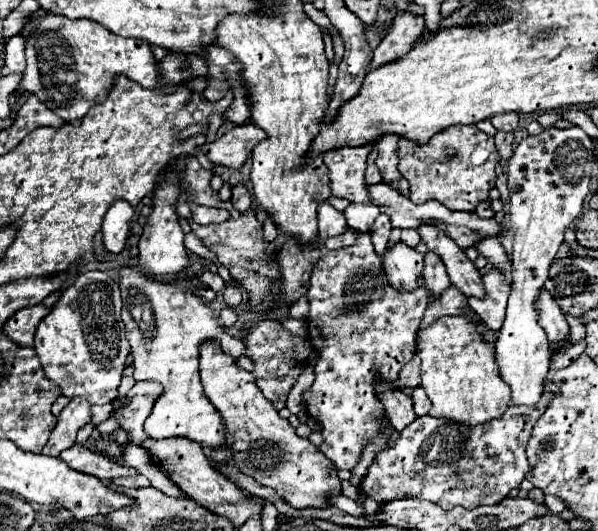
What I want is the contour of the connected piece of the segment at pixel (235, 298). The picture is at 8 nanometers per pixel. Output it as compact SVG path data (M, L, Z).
M233 285L225 287L225 291L223 291L223 301L225 301L229 307L235 309L235 307L241 303L241 291L239 291L237 287L233 287Z

